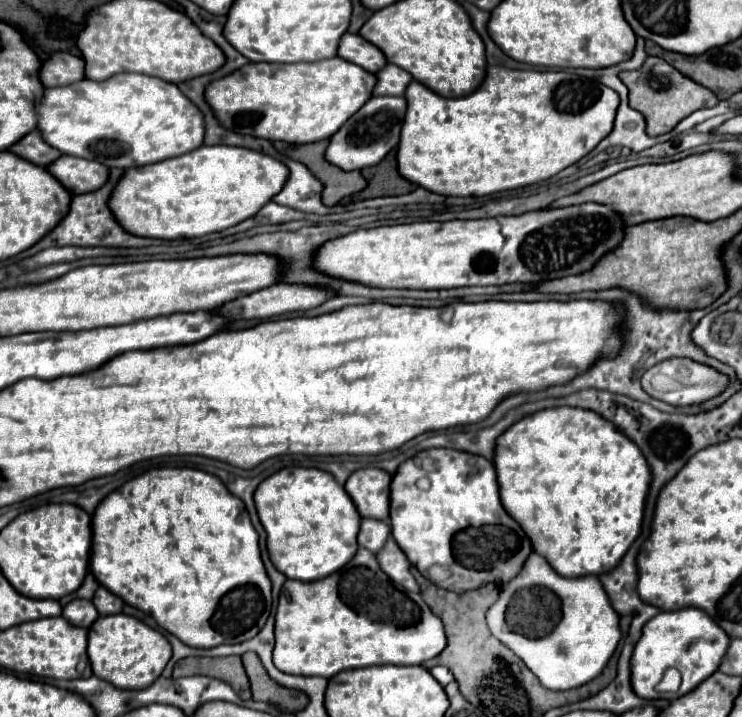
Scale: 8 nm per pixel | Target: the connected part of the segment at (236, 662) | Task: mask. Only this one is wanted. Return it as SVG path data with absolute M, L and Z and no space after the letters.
M189 657L177 663L177 677L183 675L207 675L215 677L235 689L241 699L251 699L249 679L245 675L241 657Z

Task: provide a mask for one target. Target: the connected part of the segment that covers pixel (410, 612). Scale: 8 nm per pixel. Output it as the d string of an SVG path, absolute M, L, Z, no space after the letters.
M359 547L357 555L349 561L347 571L335 571L325 579L303 583L287 579L275 615L275 651L273 663L283 673L291 675L319 675L331 679L345 669L371 667L371 665L421 665L437 657L445 649L445 631L439 617L427 605L417 605L411 597L401 597L391 579L379 569L375 555Z

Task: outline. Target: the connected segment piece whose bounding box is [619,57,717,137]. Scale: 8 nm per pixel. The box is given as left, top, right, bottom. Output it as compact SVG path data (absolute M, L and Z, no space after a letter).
M647 57L643 69L623 71L619 77L629 89L629 105L645 117L647 133L651 137L669 133L681 119L691 115L693 111L701 107L713 107L717 103L717 97L713 91L681 75L675 67L671 67L667 61L659 57Z

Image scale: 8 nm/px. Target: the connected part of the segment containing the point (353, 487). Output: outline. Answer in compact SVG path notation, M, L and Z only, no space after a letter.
M367 467L353 471L343 487L353 499L361 517L383 521L389 517L389 485L391 475L387 471Z

